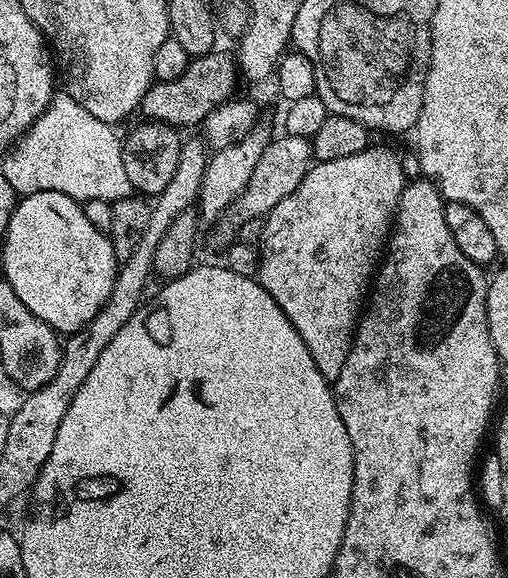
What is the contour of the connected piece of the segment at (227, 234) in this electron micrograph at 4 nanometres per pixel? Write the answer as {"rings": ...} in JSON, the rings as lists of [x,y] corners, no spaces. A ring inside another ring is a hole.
{"rings":[[[274,136],[270,140],[263,155],[259,155],[259,163],[255,163],[255,171],[251,171],[251,179],[247,179],[247,187],[243,187],[241,194],[229,204],[224,217],[212,226],[213,241],[220,247],[228,246],[236,238],[243,223],[268,217],[275,203],[287,199],[287,195],[291,195],[291,191],[295,191],[295,187],[303,183],[310,165],[314,164],[310,138],[280,136]]]}

